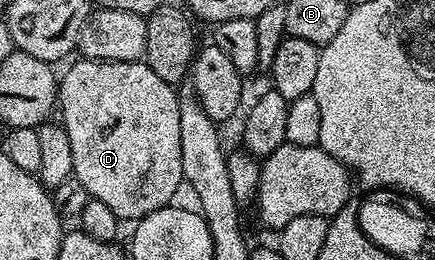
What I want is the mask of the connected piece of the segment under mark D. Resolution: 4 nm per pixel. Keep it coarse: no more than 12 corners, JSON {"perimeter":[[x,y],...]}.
{"perimeter":[[79,61],[57,108],[73,174],[120,221],[184,183],[179,94]]}

